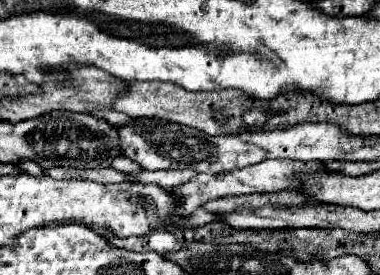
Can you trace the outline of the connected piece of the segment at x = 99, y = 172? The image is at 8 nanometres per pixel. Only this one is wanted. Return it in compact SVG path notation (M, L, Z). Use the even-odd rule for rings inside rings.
M81 169L79 171L83 175L83 179L91 179L91 181L101 181L101 183L121 183L121 181L129 181L125 173L119 173L115 169Z

